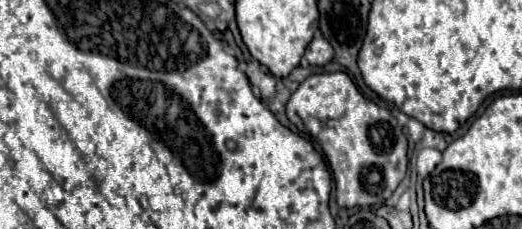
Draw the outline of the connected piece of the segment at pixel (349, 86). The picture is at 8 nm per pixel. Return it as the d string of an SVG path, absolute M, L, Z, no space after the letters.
M347 73L309 75L287 103L287 117L297 129L321 145L327 157L341 207L381 205L393 195L407 171L407 139L395 117L367 101Z

